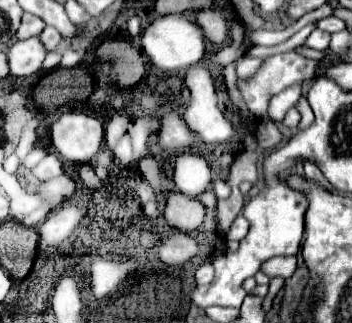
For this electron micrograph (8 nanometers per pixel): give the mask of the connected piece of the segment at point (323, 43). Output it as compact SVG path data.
M313 30L313 32L307 36L305 46L307 46L307 48L313 48L313 50L327 50L327 48L329 48L329 34L323 32L323 30Z

